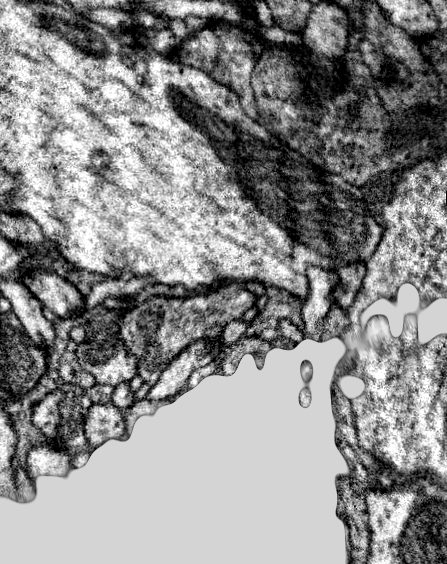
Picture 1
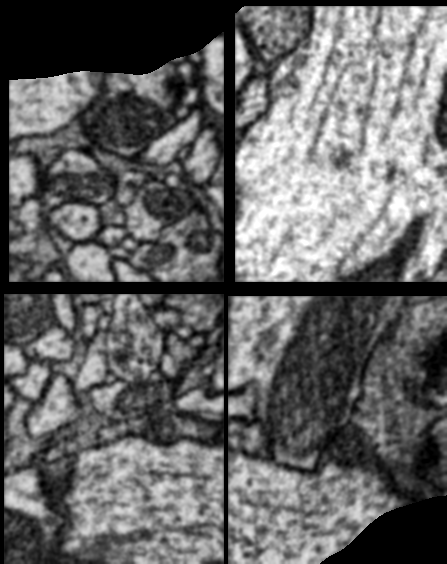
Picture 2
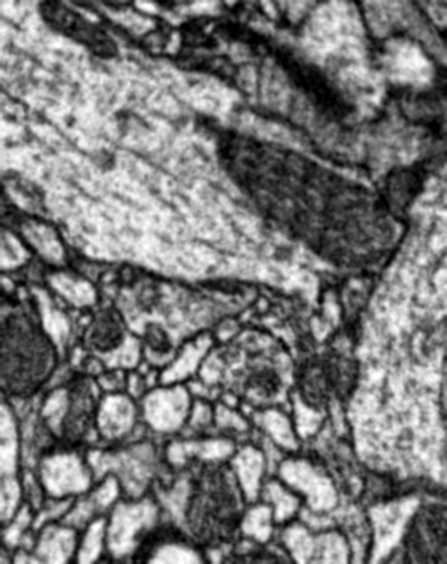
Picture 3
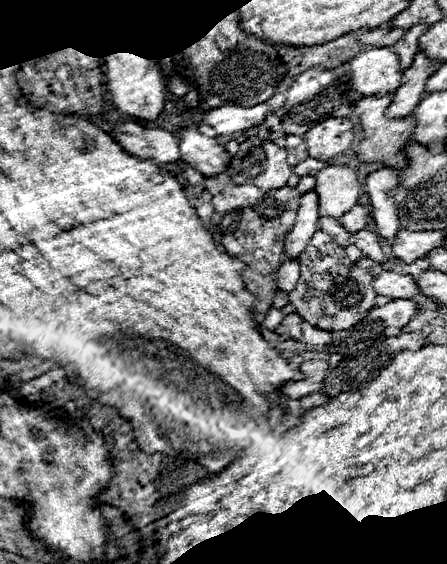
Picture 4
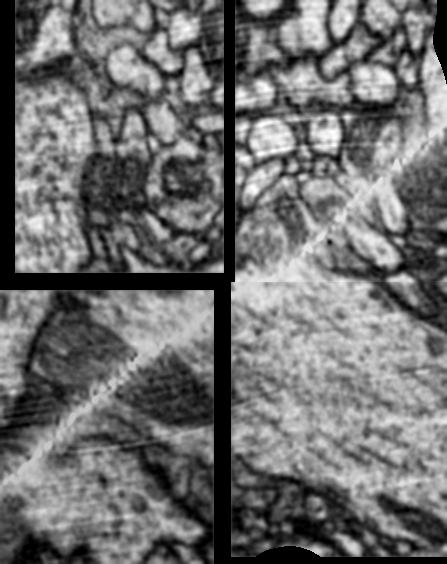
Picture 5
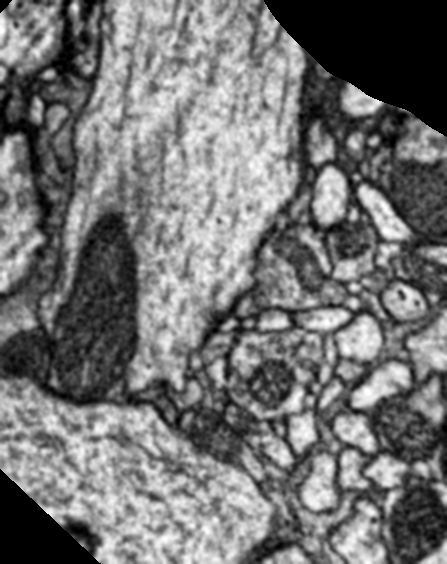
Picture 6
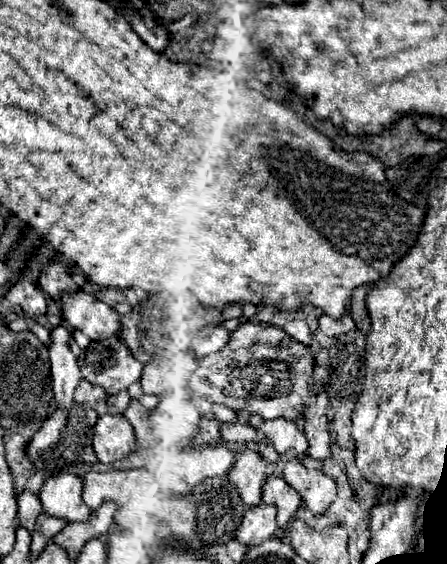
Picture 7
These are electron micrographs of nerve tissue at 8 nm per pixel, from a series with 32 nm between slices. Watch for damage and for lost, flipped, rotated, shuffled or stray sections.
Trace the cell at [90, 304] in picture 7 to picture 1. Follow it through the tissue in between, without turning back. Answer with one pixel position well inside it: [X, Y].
[63, 297]

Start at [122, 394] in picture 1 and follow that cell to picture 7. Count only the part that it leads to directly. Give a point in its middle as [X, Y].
[139, 416]

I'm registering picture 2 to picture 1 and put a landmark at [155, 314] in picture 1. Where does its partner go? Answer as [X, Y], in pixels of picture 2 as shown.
[204, 245]

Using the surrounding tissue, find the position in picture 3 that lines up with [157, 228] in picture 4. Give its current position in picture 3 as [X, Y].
[125, 231]

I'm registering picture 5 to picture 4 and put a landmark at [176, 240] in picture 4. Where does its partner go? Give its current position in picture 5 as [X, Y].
[309, 291]

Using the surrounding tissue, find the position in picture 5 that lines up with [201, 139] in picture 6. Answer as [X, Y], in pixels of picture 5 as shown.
[336, 371]

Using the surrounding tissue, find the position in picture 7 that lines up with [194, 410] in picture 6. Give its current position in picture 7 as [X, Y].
[342, 336]

